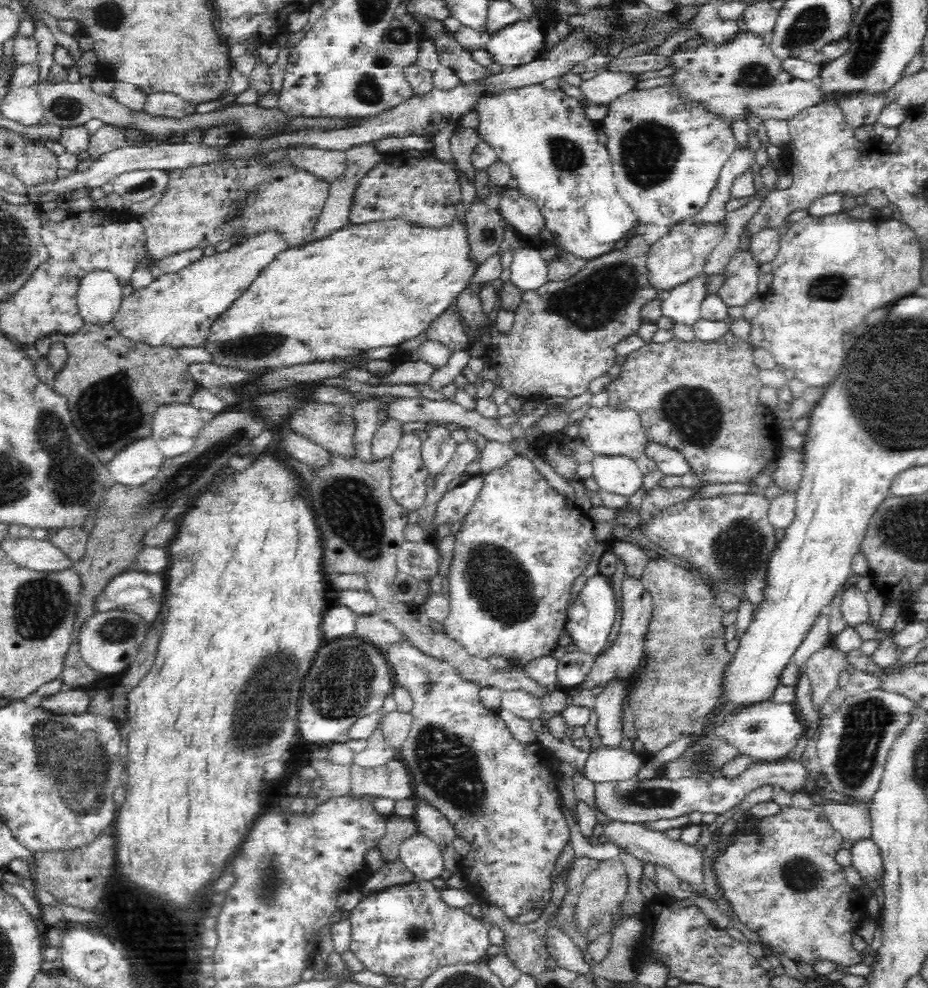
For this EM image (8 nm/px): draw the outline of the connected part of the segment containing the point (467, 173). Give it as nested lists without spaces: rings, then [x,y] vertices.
[[[474,128],[459,129],[450,138],[450,149],[457,169],[472,184],[475,182],[476,169],[472,167],[470,156],[481,141],[480,135],[477,134],[477,130]]]

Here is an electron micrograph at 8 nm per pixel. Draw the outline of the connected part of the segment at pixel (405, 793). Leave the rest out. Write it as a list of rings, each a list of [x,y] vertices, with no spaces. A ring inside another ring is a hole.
[[[390,760],[384,766],[366,769],[355,761],[350,765],[351,789],[349,796],[363,799],[366,796],[406,800],[415,798],[413,778],[403,762]]]

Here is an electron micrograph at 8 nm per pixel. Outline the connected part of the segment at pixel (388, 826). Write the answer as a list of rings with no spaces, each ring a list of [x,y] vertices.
[[[390,814],[385,824],[385,833],[379,838],[376,848],[384,864],[398,858],[400,845],[418,832],[417,826],[411,817],[400,817]]]

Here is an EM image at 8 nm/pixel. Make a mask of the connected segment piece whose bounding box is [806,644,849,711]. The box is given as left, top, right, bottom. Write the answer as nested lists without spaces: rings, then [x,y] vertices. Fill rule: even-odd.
[[[830,644],[808,658],[806,676],[812,686],[812,704],[817,711],[828,698],[828,694],[838,688],[840,672],[846,670],[848,665],[844,655]]]

